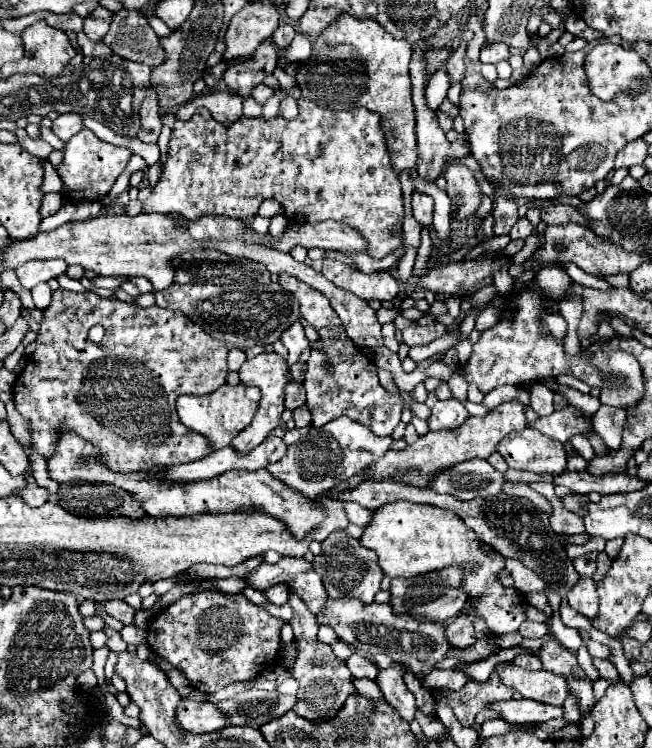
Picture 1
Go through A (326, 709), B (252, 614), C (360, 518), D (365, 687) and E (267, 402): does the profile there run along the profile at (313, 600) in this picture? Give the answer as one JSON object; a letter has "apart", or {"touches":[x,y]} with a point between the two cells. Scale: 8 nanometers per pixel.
{"A":{"touches":[303,602]},"B":"apart","C":"apart","D":"apart","E":"apart"}

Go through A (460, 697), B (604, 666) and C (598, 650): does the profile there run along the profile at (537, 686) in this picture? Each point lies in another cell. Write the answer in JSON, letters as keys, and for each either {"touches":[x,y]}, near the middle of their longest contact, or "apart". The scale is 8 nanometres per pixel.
{"A":{"touches":[503,682]},"B":"apart","C":"apart"}

